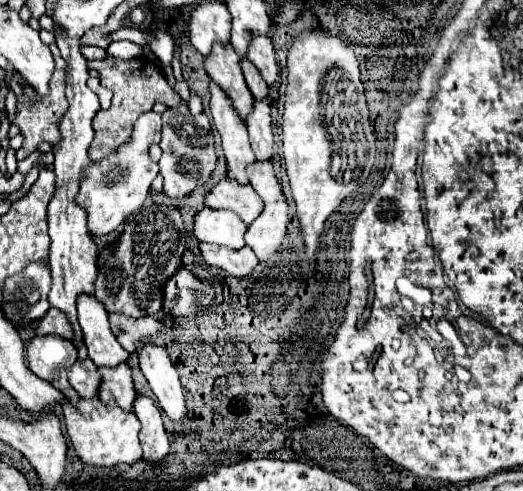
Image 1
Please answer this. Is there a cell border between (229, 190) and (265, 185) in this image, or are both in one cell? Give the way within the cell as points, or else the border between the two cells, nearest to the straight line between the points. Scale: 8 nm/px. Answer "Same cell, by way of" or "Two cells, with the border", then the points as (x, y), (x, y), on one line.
Two cells, with the border (248, 226), (264, 210), (262, 198), (249, 184)

